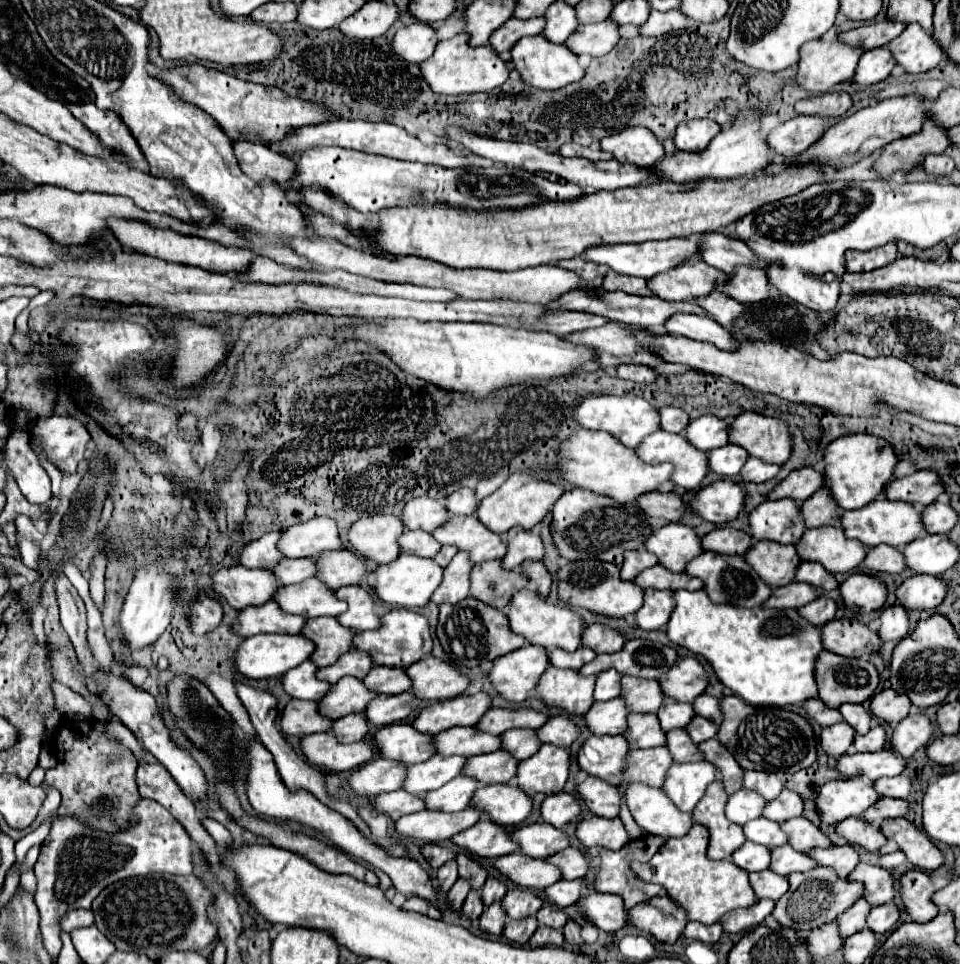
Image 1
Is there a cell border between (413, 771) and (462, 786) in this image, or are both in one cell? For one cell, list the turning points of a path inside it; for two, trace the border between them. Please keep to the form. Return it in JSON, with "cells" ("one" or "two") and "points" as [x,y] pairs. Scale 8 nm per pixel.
{"cells":"two","points":[[422,796],[428,794],[429,791],[444,787],[445,783],[449,783],[449,781],[463,774]]}

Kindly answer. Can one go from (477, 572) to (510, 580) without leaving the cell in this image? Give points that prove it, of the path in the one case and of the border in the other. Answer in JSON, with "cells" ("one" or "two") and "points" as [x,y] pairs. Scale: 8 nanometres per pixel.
{"cells":"one","points":[[493,577]]}

